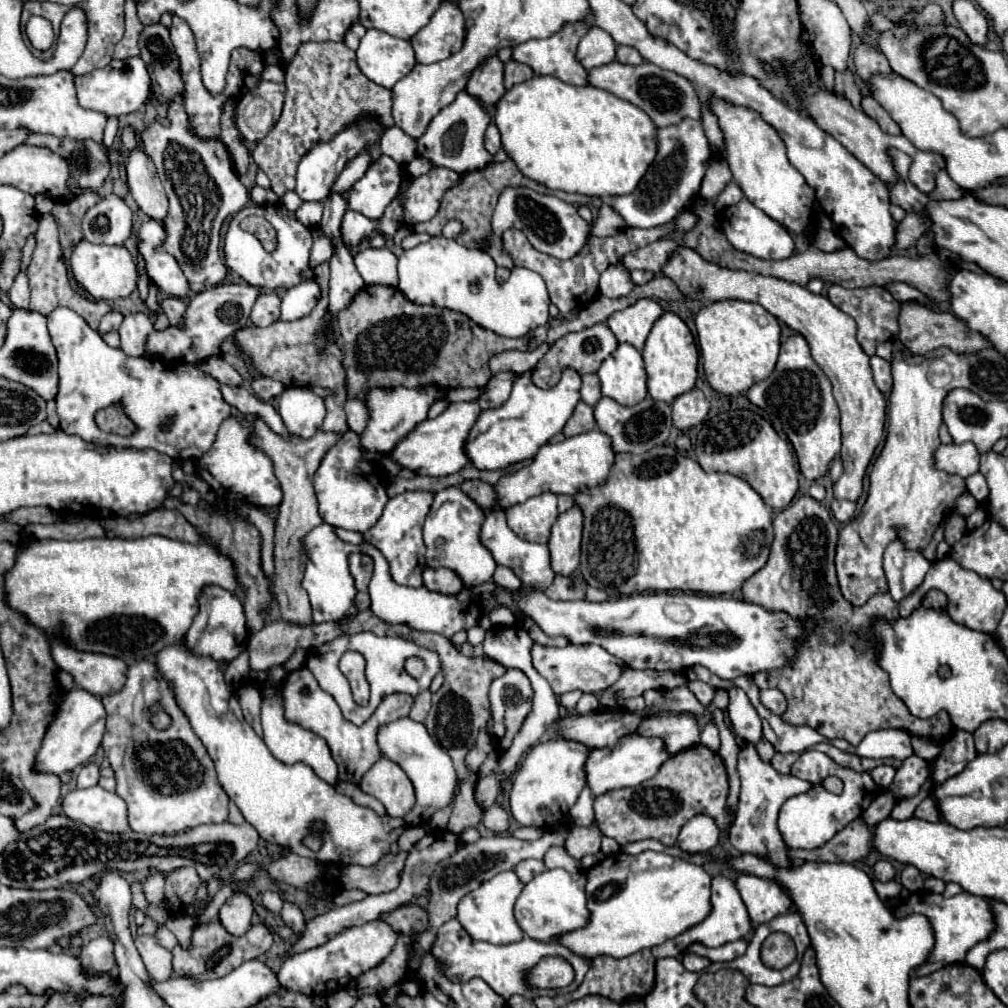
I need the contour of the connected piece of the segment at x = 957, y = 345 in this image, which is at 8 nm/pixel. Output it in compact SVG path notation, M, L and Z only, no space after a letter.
M918 302L902 304L898 338L912 354L918 354L918 356L924 356L930 350L940 348L940 346L948 346L948 348L952 348L954 352L960 352L960 354L978 352L978 350L982 350L982 344L986 348L986 338L982 334L970 330L960 318L956 318L954 314L948 314L948 312L932 312Z

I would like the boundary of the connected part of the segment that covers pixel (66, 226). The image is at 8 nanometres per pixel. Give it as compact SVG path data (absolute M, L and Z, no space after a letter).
M88 190L82 196L78 196L78 200L66 202L66 204L58 204L58 220L60 220L60 246L68 248L80 242L82 236L82 218L86 214L86 210L94 204L98 204L102 198L100 194Z

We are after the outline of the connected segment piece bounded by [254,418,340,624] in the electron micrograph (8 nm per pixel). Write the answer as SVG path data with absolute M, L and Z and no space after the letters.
M254 418L254 446L258 446L258 450L262 450L274 462L274 472L284 492L284 500L278 506L280 514L276 520L274 594L280 608L280 616L290 624L312 624L310 600L306 590L302 590L302 558L306 558L302 538L314 526L322 524L322 518L318 514L318 500L314 494L314 474L324 454L338 442L338 438L340 438L338 434L322 430L318 430L310 440L300 440L300 436L282 438L274 434L260 418Z

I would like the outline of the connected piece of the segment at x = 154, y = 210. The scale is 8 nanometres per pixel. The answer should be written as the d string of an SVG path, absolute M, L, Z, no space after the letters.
M124 126L120 134L122 150L126 156L126 172L128 172L128 188L134 196L136 204L142 212L146 212L154 220L162 220L168 210L166 192L154 170L154 162L146 158L146 152L140 146L140 138L132 126Z

